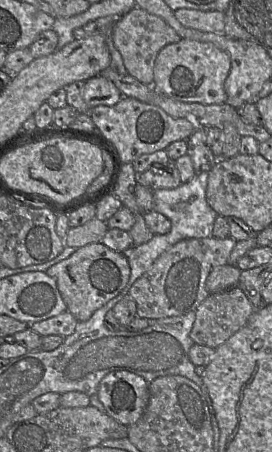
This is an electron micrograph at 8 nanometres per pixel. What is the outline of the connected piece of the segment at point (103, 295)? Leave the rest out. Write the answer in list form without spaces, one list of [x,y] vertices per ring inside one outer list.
[[[92,243],[77,248],[68,258],[48,268],[46,274],[56,281],[66,310],[82,322],[120,293],[128,282],[130,266],[123,253],[113,251],[101,243]]]

